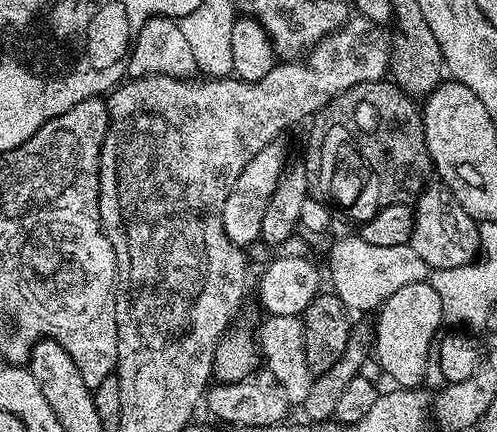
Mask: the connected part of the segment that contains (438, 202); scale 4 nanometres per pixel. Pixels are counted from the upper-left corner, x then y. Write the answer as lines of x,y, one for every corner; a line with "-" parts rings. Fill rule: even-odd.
439,181
429,182
428,186
414,200
416,220
412,230
410,246
430,269
454,269
477,258
480,249
480,232
475,219
470,218
466,209
458,205
454,193

